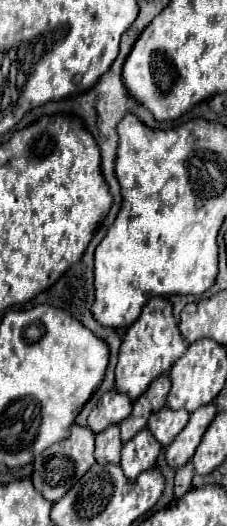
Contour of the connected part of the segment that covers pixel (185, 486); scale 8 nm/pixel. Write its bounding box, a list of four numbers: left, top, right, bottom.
[174,462,194,498]

